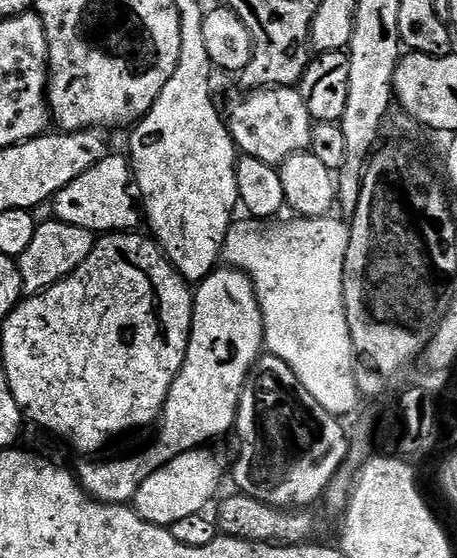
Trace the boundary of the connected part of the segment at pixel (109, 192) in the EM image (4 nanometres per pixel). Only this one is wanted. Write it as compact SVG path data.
M109 154L97 166L85 170L81 178L73 178L53 198L54 204L54 219L96 234L127 234L141 224L141 204L133 187L131 161L126 155Z

